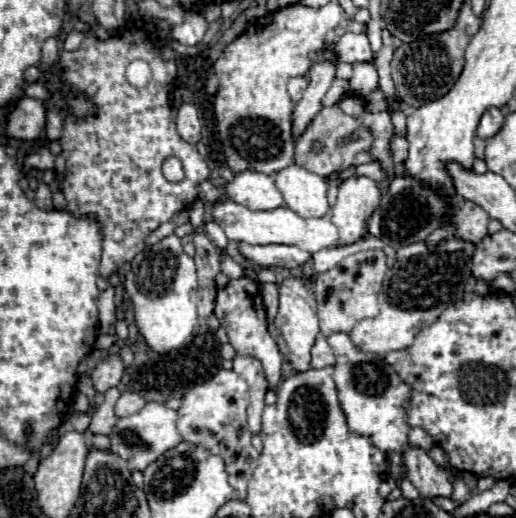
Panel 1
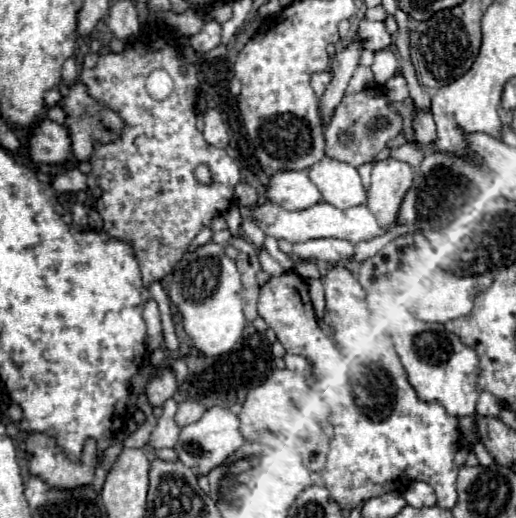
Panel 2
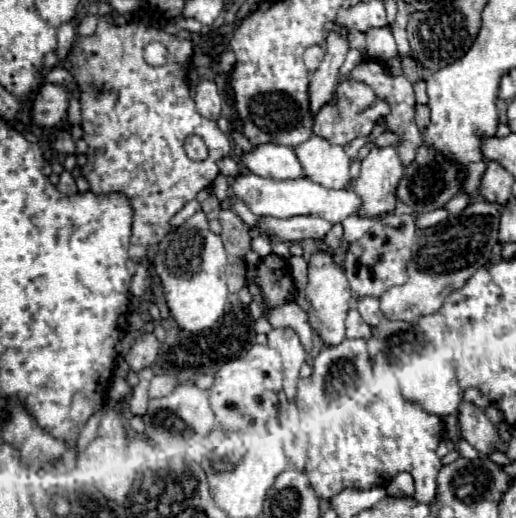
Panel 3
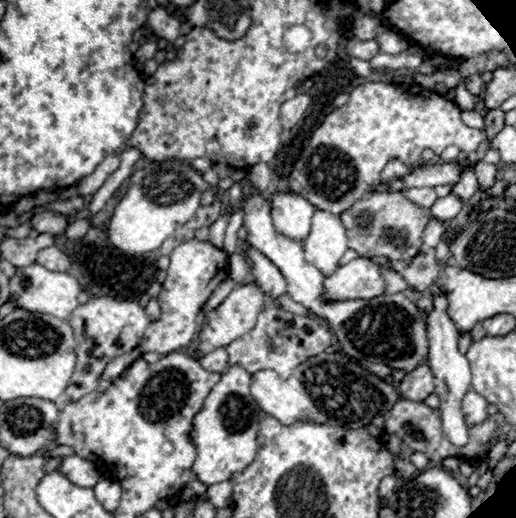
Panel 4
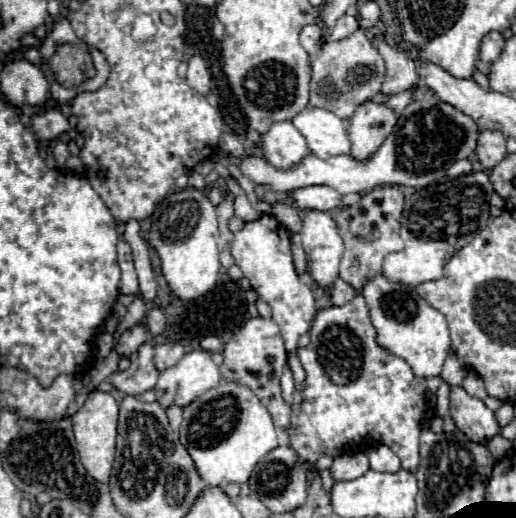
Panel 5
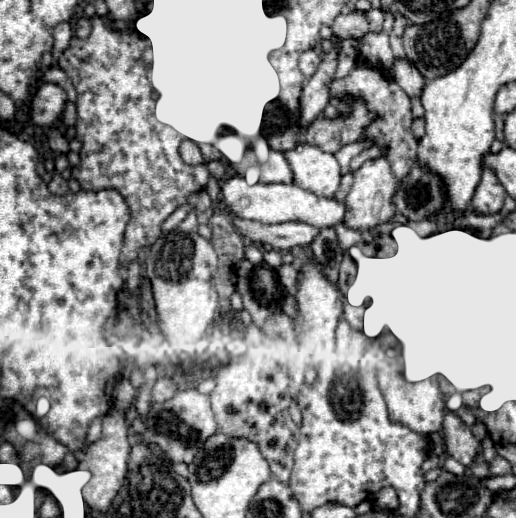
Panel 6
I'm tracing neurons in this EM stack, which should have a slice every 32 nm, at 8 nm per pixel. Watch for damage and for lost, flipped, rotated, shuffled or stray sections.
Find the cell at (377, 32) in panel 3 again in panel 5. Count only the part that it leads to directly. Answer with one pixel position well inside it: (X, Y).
(370, 11)

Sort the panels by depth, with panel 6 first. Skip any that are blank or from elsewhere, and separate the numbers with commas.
6, 3, 1, 2, 4, 5

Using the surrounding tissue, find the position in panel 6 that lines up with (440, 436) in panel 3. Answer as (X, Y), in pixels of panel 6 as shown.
(425, 451)

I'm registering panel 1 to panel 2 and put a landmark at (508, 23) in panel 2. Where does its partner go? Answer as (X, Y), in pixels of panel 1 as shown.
(491, 52)

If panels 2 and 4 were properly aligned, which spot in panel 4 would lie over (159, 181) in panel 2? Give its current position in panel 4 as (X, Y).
(219, 95)

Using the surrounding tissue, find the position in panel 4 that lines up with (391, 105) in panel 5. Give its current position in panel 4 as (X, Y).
(390, 280)

